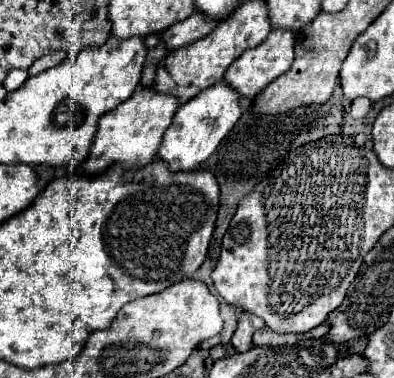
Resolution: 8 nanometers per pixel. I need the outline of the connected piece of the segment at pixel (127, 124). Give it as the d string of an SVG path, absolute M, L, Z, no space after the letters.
M140 86L128 100L124 100L116 110L100 118L98 134L94 138L88 160L84 162L84 172L98 174L104 168L120 162L124 168L142 168L156 158L156 150L164 138L164 130L172 124L180 102L168 98L168 94L152 94L148 86Z

